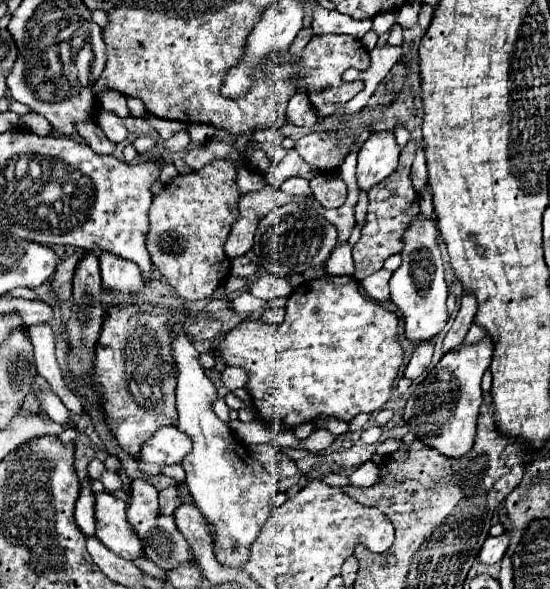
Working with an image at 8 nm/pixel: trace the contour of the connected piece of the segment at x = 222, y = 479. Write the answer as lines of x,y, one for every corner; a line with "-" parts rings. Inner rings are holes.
170,331
170,349
176,365
176,407
178,407
178,429
184,431
194,447
182,459
186,471
186,485
202,511
206,521
216,531
216,559
226,567
240,567
248,559
248,549
262,531
270,517
270,499
279,492
280,477
270,475
266,467
252,457
252,451
236,439
228,423
220,421
212,411
212,403
218,399
214,383
208,379
200,365
200,353
192,341
178,331

